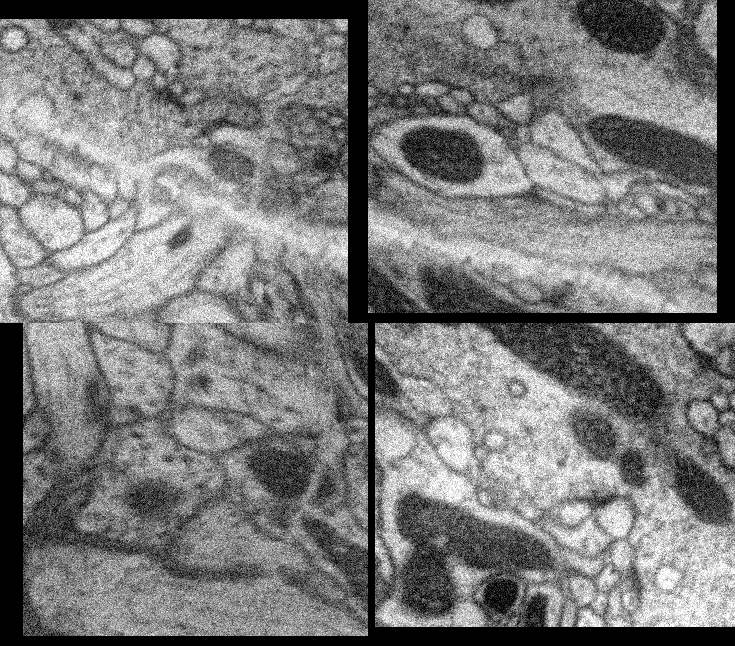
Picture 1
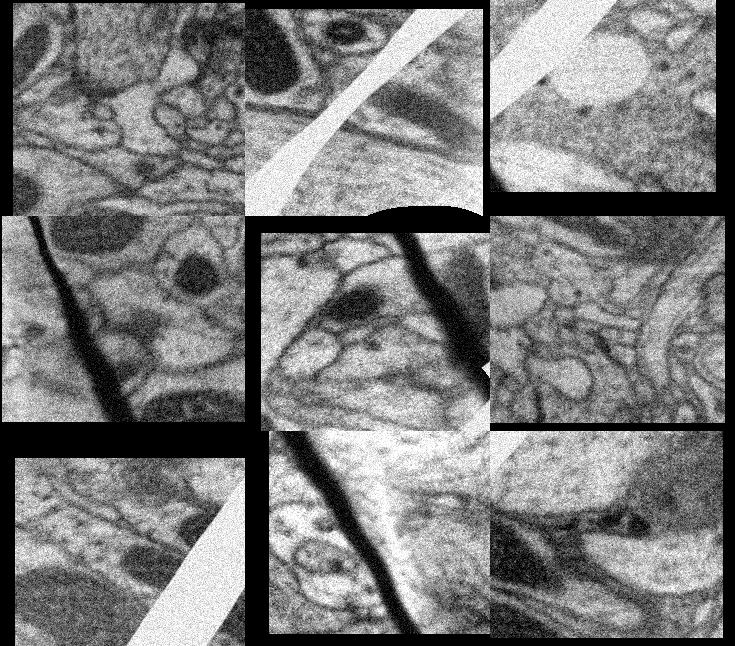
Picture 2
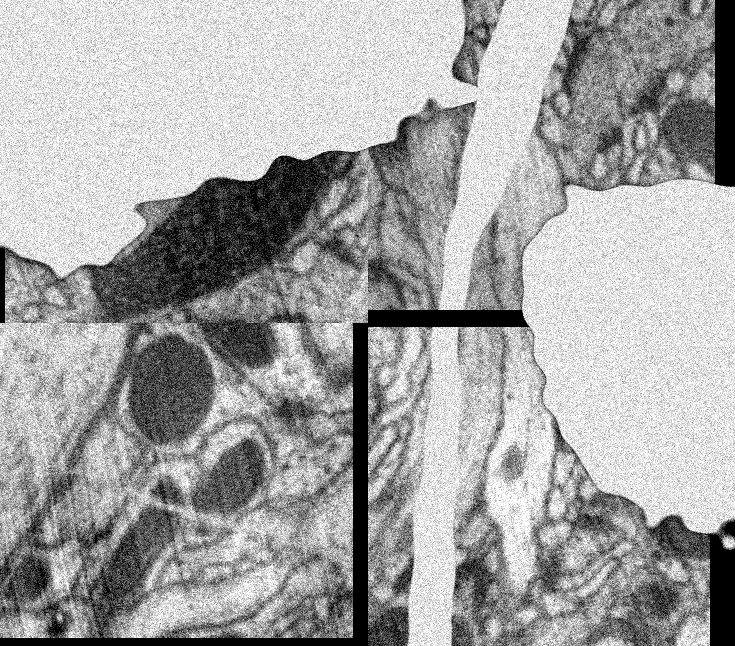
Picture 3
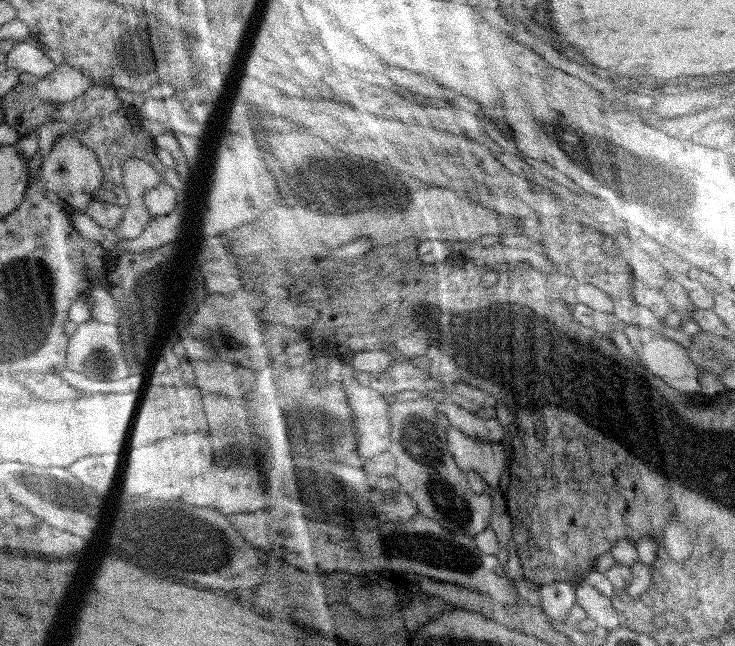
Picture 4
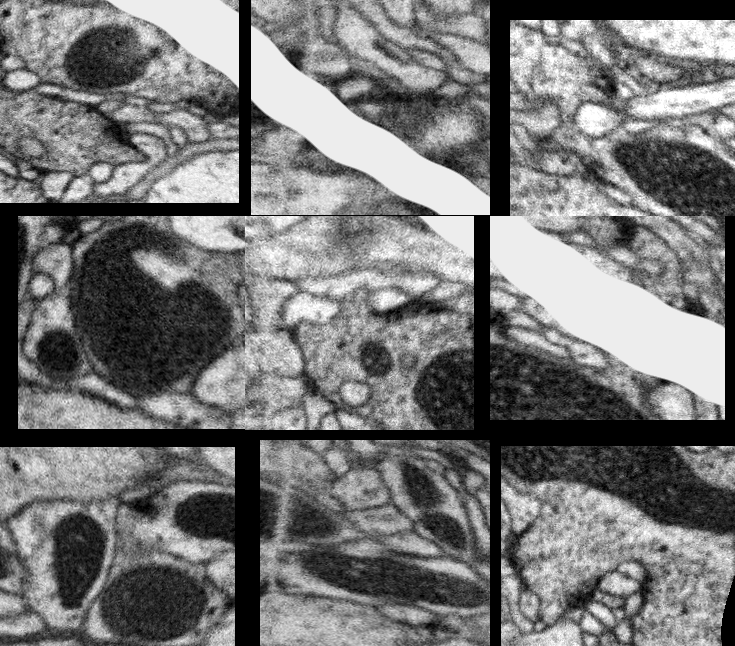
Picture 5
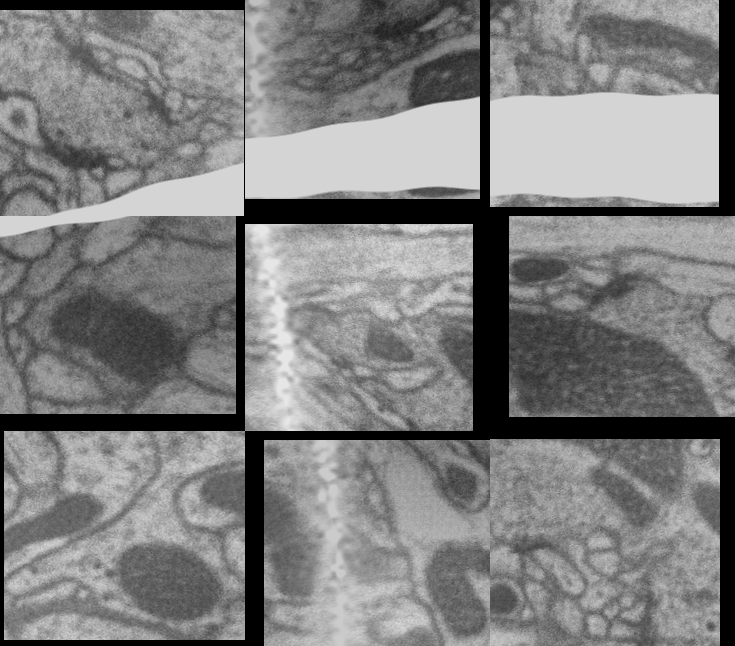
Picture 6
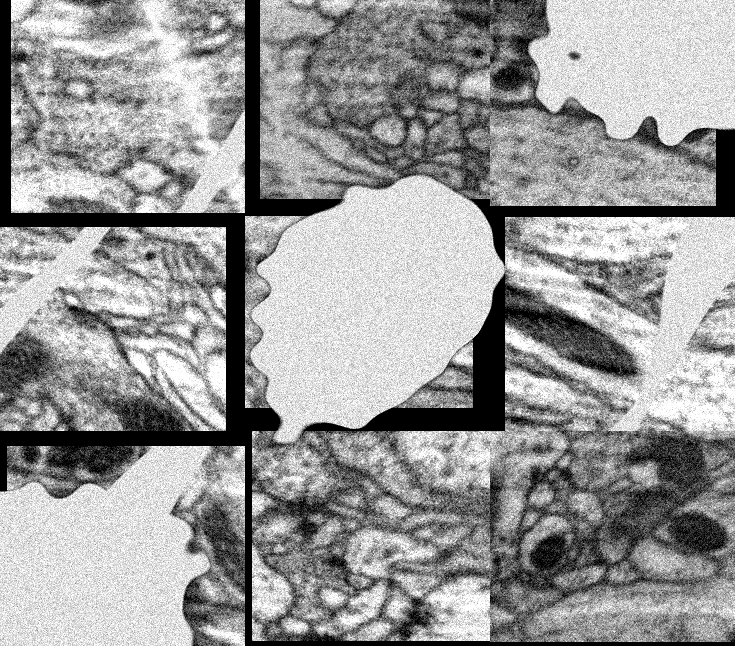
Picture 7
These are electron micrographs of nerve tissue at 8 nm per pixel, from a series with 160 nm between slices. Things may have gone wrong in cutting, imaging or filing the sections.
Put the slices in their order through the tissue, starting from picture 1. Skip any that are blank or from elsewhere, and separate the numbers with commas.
1, 6, 3, 5, 4, 7, 2

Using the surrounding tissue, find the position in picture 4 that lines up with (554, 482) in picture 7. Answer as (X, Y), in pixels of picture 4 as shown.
(93, 293)

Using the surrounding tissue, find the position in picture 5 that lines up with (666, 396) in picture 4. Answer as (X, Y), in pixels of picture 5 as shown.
(686, 462)

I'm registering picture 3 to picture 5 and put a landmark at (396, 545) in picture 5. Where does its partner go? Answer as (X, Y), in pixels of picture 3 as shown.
(151, 602)

